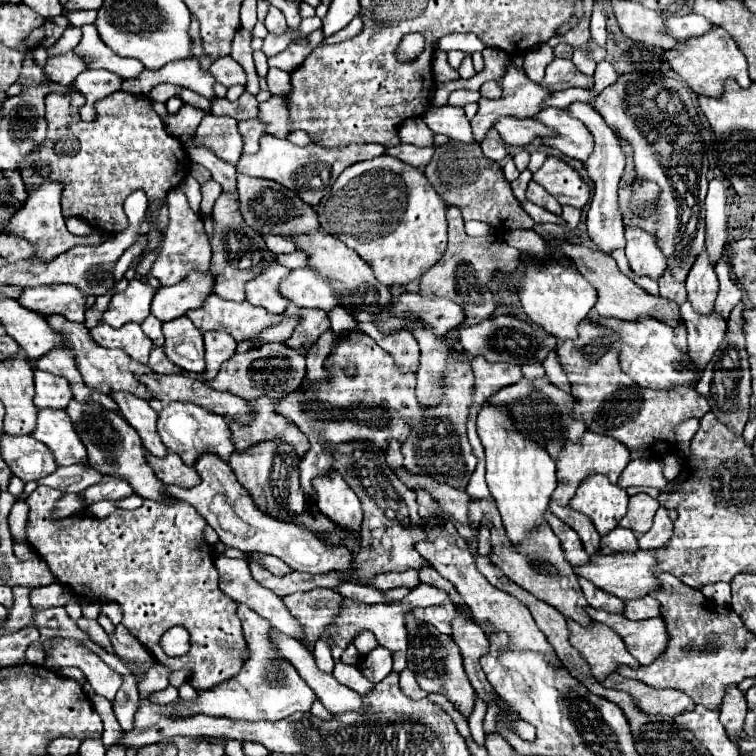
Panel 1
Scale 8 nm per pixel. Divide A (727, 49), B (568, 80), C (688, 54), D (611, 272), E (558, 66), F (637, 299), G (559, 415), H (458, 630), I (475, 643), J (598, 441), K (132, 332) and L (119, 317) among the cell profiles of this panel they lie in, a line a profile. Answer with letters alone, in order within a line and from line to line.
A C
B E
D F
G
H I
J
K
L

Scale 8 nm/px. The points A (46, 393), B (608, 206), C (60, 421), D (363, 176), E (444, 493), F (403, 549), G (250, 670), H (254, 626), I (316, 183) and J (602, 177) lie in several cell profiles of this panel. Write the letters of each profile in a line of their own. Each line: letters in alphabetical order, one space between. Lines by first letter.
A
B J
C
D
E
F
G H
I

